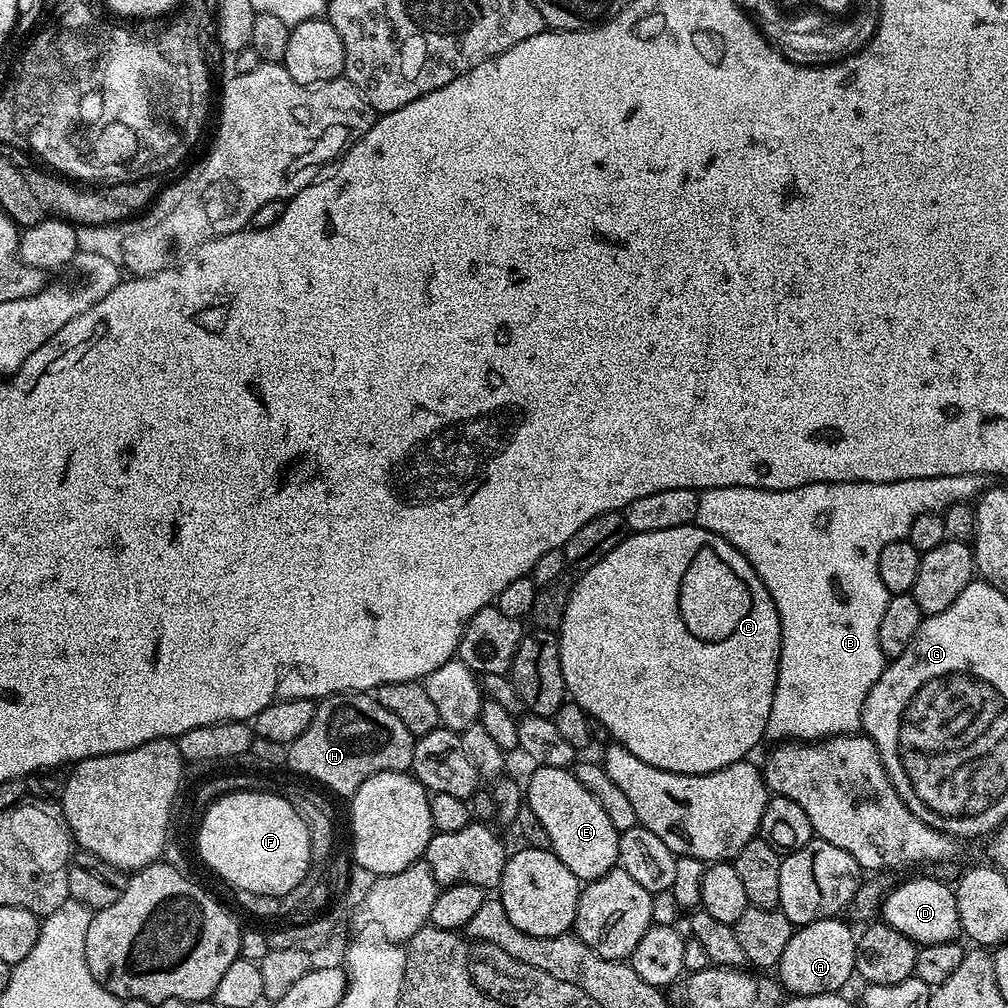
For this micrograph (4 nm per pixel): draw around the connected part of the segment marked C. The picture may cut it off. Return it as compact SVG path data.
M695 523L674 526L674 530L633 532L625 535L624 540L602 558L602 562L594 562L594 566L583 569L577 576L580 577L575 577L566 606L566 618L562 618L562 626L558 629L564 687L574 703L582 706L599 727L605 728L615 743L630 750L634 758L658 766L658 770L701 776L745 759L749 755L747 752L760 739L765 739L778 682L780 619L774 598L770 598L766 586L762 586L762 578L758 578L754 566L750 566L746 557L734 550L730 542Z

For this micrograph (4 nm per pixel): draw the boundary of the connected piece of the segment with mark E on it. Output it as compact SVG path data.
M540 766L535 770L528 784L526 780L526 806L542 822L548 835L548 848L564 863L566 870L581 882L587 882L617 867L620 831L610 822L606 810L598 806L598 798L567 768Z

